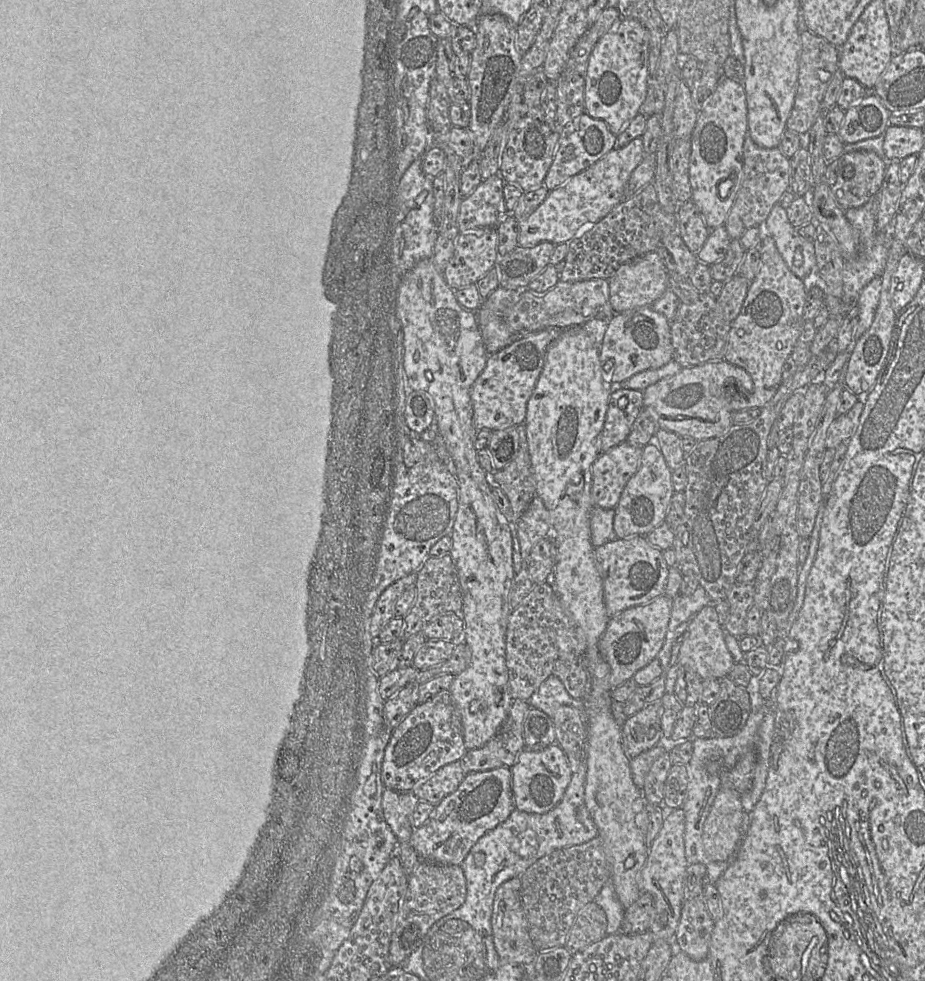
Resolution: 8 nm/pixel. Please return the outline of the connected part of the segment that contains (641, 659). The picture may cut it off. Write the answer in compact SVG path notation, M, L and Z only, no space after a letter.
M662 595L645 604L628 608L609 619L598 647L609 665L612 689L632 680L638 670L657 659L665 644L672 607L673 599Z

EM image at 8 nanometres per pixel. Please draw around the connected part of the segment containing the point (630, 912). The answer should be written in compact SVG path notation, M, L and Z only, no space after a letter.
M640 891L637 899L626 908L620 932L632 935L649 931L654 916L655 907L652 895Z

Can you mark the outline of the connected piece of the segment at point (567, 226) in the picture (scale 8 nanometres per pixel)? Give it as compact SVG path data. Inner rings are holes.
M641 138L621 148L614 148L584 171L551 190L545 200L526 219L519 222L518 245L533 247L540 242L554 245L579 237L587 227L604 218L625 199L625 188L633 170L644 157Z

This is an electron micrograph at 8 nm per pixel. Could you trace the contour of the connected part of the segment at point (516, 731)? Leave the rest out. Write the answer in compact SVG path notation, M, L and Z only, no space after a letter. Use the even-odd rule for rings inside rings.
M514 699L507 716L495 736L485 745L467 750L460 762L465 774L511 767L521 751L525 749L523 722L531 706Z

